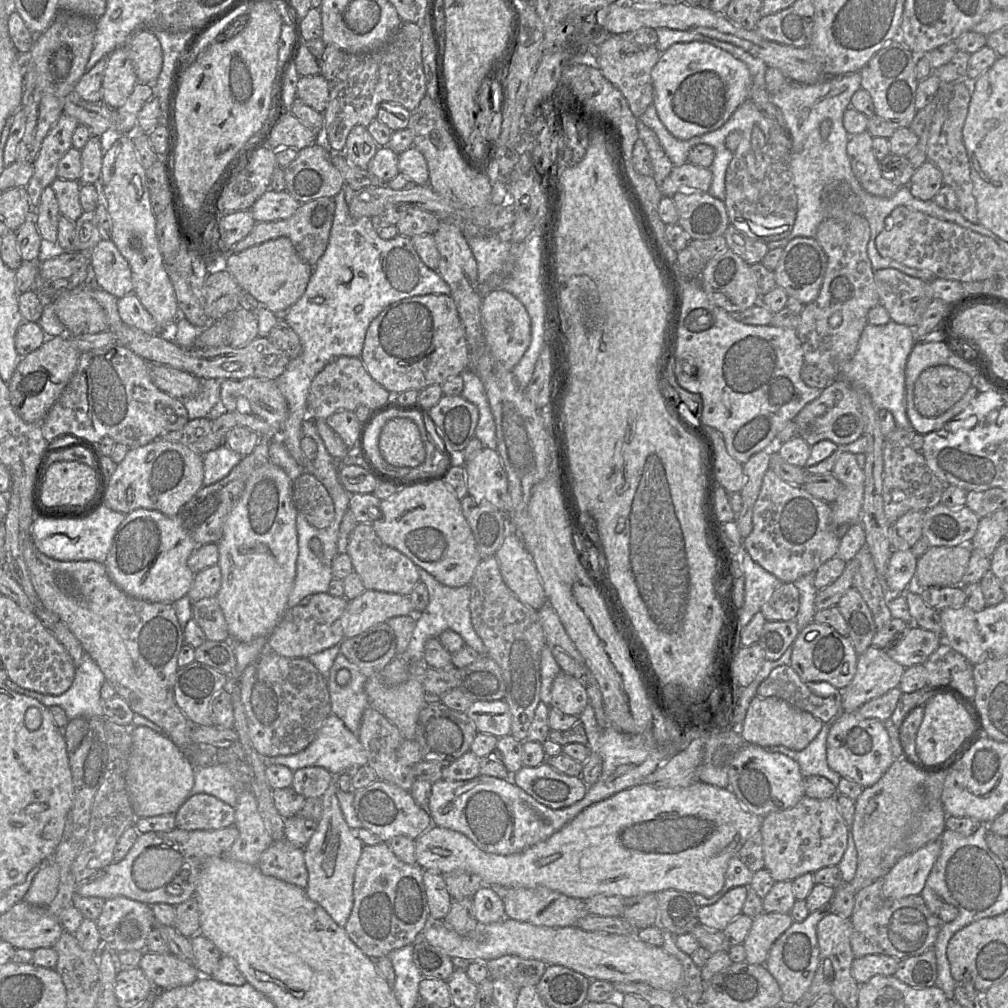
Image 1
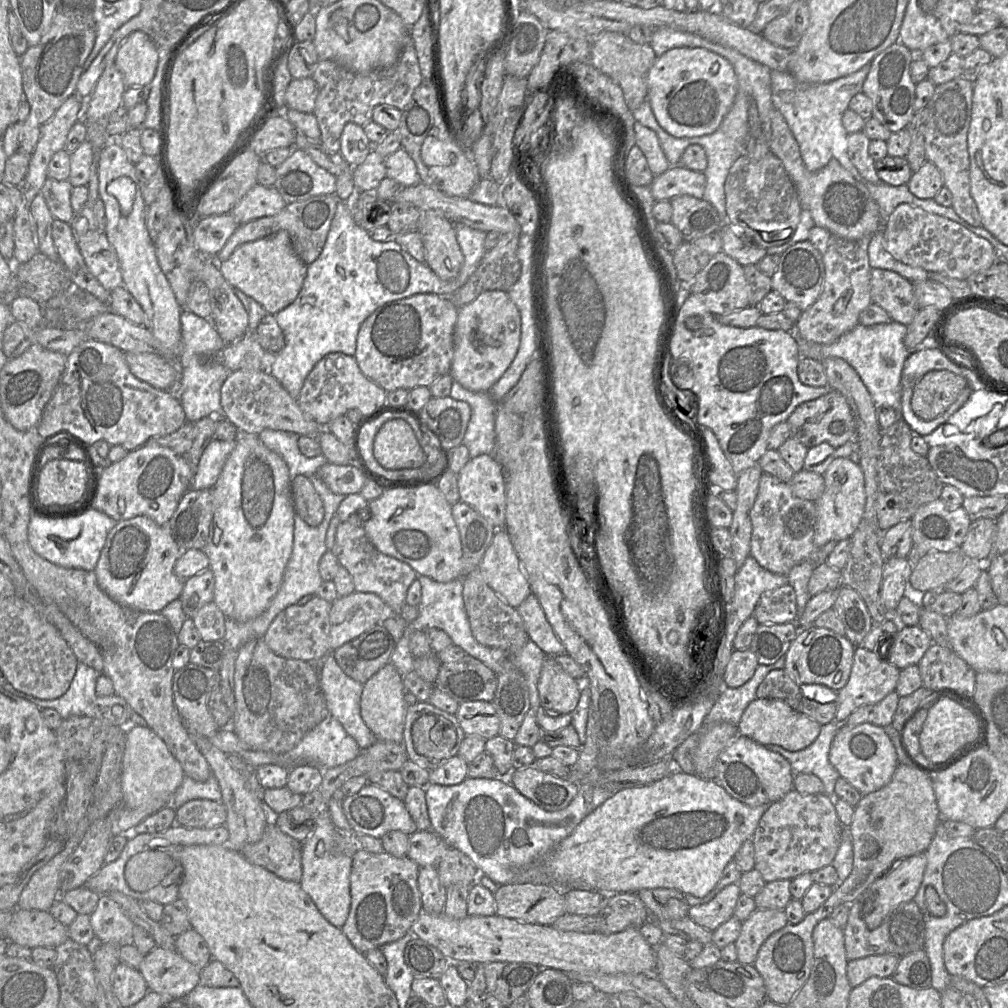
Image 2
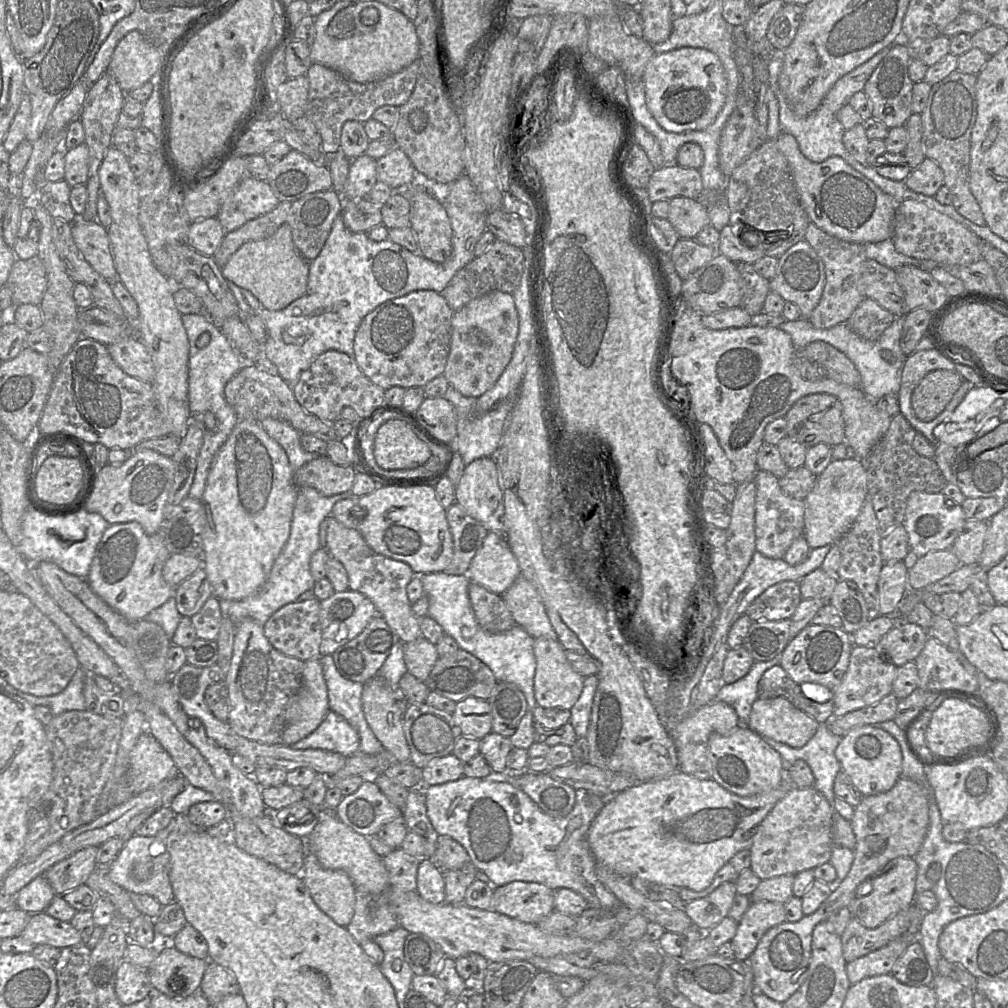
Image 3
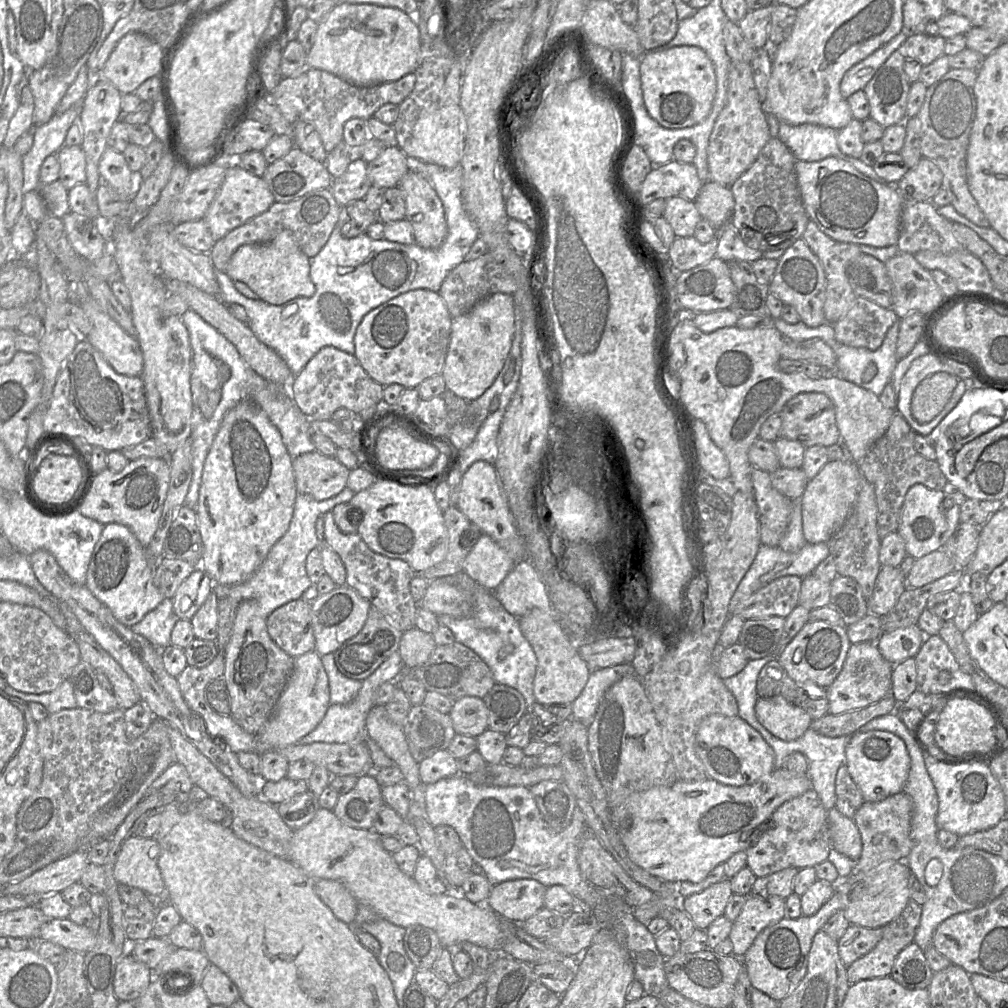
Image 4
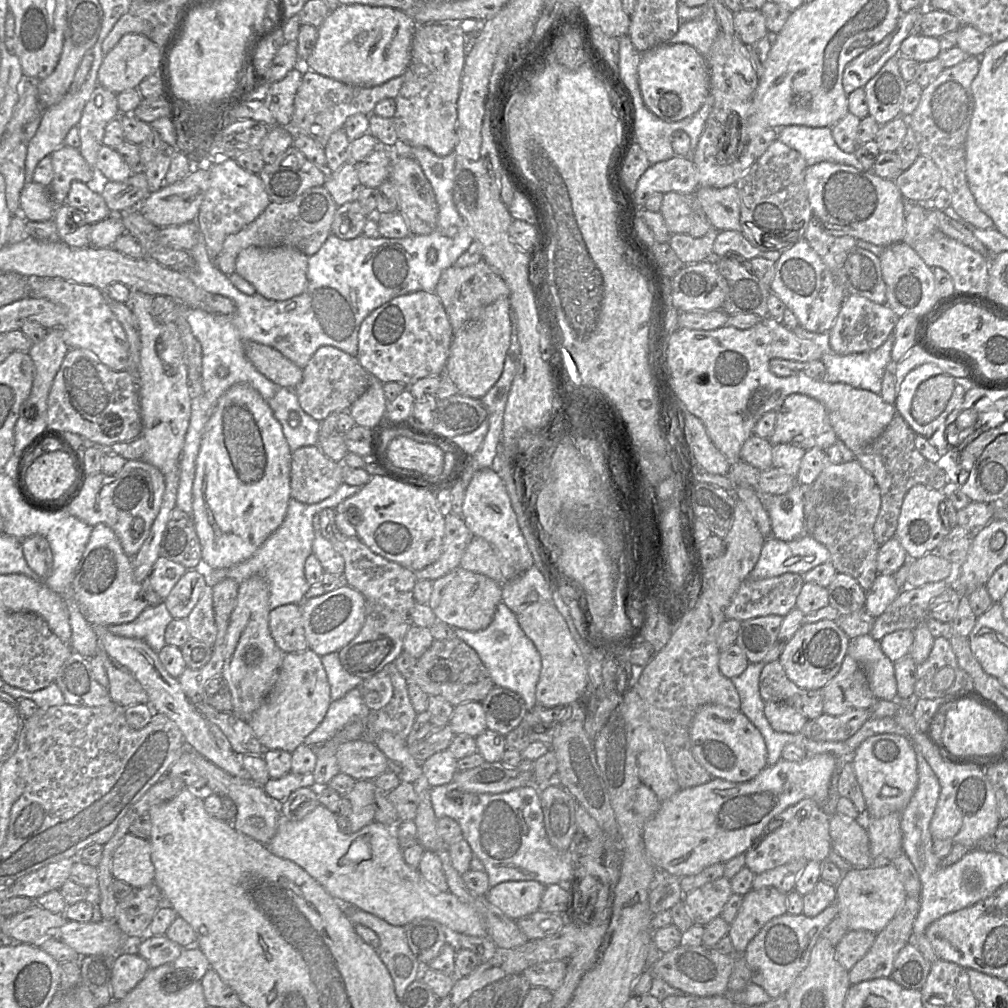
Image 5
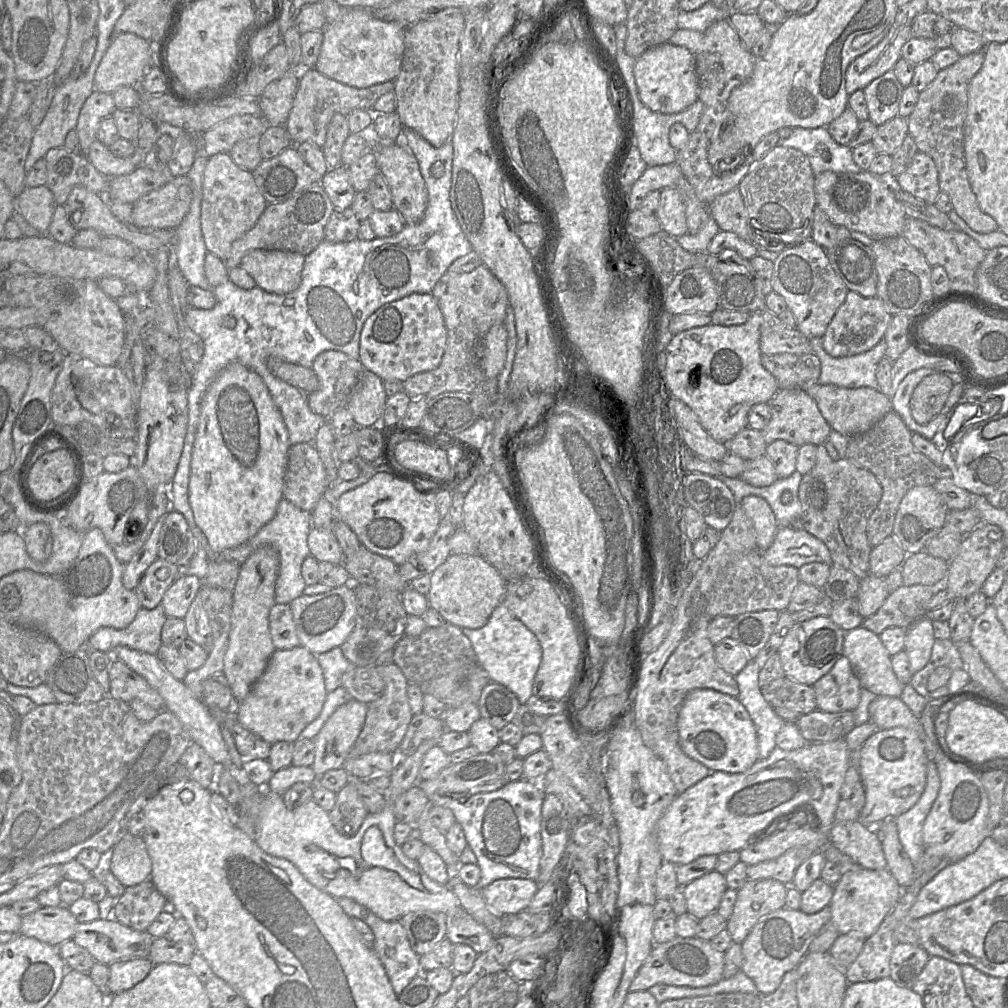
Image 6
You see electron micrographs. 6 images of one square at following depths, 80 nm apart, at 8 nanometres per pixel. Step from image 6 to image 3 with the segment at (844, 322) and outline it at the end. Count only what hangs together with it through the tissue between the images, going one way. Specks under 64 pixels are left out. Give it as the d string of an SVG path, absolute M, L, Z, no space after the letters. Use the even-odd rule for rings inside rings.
M864 298L847 320L847 326L859 337L876 341L896 317L870 298Z

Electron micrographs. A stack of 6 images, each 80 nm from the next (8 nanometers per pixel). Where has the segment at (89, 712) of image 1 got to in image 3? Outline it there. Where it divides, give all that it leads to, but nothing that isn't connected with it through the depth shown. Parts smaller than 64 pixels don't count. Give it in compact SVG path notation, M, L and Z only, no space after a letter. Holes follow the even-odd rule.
M79 667L66 688L59 694L52 696L37 697L31 694L24 693L6 683L5 690L10 694L18 696L34 706L49 707L54 716L60 715L67 711L86 710L85 699L83 695L84 679L87 672Z

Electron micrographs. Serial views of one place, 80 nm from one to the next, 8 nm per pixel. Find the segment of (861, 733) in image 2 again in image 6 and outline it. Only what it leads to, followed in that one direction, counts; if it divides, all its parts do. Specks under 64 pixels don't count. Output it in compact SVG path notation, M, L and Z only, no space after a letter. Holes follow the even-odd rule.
M903 727L880 730L864 742L859 753L858 772L865 792L859 823L873 827L885 818L896 818L917 803L926 785L928 759L924 742L916 731Z

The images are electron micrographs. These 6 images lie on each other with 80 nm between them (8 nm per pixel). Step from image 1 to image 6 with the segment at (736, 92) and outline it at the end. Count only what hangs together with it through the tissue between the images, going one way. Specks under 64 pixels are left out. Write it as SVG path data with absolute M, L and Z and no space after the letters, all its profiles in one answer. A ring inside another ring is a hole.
M666 42L647 49L636 60L634 76L640 99L654 112L676 114L699 98L696 56L686 47Z

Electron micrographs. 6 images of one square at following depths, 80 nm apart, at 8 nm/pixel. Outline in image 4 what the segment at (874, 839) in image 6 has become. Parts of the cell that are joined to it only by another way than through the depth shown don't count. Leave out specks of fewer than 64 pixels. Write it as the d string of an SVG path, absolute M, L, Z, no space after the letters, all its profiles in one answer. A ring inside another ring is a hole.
M832 808L828 811L828 826L832 847L857 861L862 853L862 840L854 820L841 814L837 808Z

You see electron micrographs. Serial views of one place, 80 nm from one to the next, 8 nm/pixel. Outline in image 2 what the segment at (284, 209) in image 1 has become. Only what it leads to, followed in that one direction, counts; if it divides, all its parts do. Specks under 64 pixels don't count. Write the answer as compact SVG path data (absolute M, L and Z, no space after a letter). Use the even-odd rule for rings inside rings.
M256 184L241 201L231 210L239 225L262 217L273 216L286 207L281 194L274 187Z

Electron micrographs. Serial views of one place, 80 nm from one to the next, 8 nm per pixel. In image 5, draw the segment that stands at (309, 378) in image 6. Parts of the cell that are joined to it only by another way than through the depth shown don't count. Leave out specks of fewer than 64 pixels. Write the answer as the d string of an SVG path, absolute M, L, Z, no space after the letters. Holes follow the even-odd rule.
M248 340L243 349L256 370L273 383L294 389L301 382L303 370L274 348Z

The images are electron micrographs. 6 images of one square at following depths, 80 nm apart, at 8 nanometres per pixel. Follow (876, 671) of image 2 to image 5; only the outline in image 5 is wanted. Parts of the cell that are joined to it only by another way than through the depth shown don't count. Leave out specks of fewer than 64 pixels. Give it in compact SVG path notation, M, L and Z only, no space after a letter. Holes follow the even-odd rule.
M846 654L839 672L821 688L823 714L840 716L857 709L869 709L878 699L872 693L862 666Z

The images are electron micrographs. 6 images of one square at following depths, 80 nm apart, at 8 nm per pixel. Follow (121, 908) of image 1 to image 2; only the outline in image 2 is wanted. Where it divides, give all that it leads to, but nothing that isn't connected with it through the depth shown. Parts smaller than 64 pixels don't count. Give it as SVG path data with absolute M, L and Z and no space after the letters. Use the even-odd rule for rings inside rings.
M100 895L94 912L90 915L94 935L102 943L124 946L131 944L135 924L121 907L108 895Z

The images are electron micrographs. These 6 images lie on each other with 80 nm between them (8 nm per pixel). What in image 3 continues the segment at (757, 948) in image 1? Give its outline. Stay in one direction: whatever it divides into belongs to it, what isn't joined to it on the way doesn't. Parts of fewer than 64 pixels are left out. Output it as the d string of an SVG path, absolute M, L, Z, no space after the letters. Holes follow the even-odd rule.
M751 902L738 921L737 931L731 940L734 957L748 961L762 936L772 927L786 921L784 904L779 902Z

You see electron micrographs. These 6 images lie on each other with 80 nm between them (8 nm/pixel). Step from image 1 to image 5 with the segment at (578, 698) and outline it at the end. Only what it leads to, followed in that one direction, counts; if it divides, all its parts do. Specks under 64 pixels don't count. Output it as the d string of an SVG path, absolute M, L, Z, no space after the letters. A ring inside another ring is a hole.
M532 591L521 605L521 612L516 616L520 627L541 656L541 670L536 685L537 703L556 706L576 702L583 692L589 689L588 665L553 600L545 601L536 591Z

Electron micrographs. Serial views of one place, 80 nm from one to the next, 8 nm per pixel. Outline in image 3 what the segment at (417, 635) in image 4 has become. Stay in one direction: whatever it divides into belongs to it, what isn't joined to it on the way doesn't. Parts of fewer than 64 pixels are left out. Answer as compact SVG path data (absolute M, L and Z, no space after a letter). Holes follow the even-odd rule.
M421 636L404 643L403 651L408 672L425 682L439 657L436 645Z

